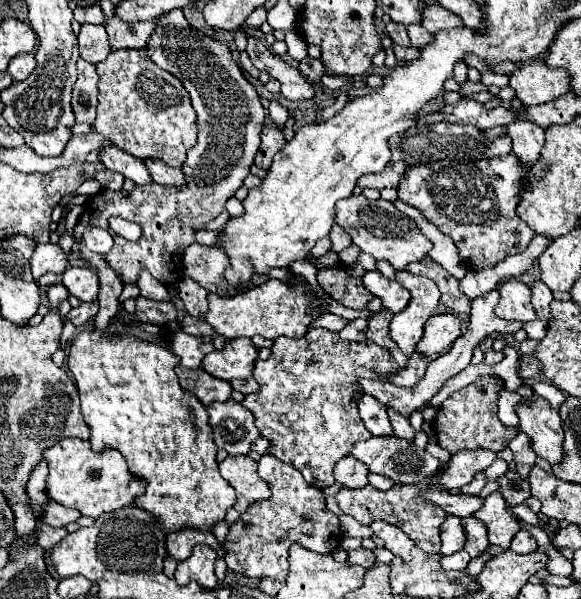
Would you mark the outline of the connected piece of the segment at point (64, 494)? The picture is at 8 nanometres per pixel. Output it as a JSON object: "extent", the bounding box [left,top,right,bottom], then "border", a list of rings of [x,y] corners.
{"extent":[43,437,145,519],"border":[[[75,437],[61,439],[57,445],[49,447],[43,453],[43,457],[49,461],[47,477],[49,497],[65,507],[81,511],[87,517],[97,519],[103,513],[111,513],[127,505],[133,505],[135,497],[139,497],[145,491],[143,479],[133,479],[119,451],[111,447],[105,447],[103,451],[91,451],[89,439],[87,441]]]}

